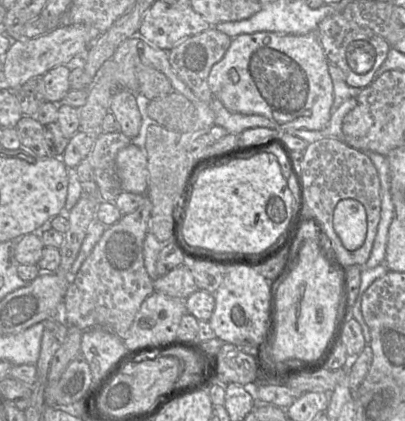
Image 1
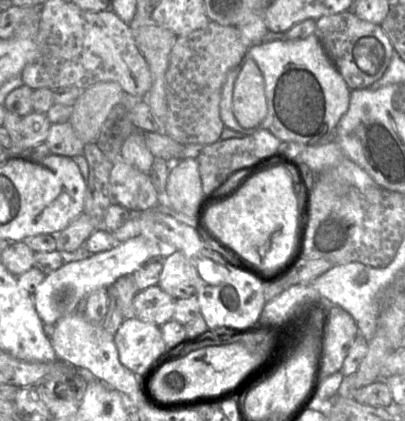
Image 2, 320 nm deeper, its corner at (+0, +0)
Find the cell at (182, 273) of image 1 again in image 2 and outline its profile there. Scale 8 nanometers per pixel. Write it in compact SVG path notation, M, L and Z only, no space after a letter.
M159 285L139 291L132 304L132 316L156 326L162 326L173 319L176 300Z

